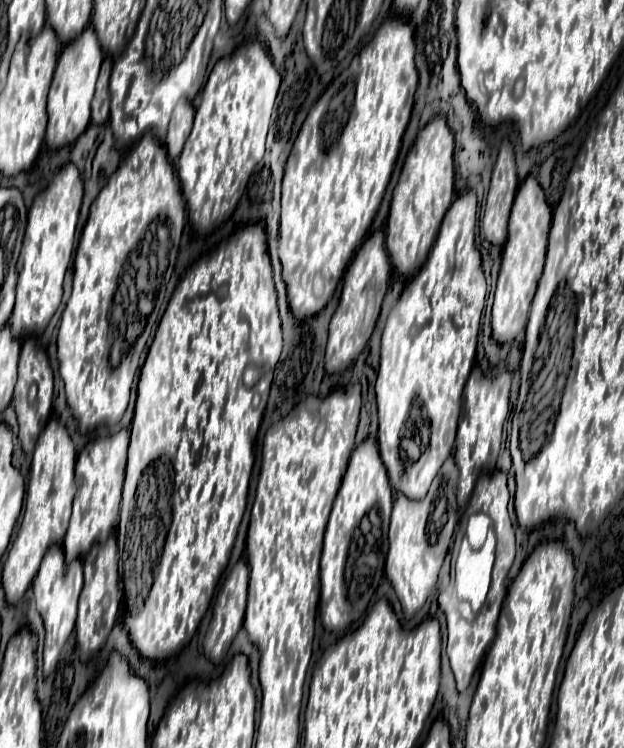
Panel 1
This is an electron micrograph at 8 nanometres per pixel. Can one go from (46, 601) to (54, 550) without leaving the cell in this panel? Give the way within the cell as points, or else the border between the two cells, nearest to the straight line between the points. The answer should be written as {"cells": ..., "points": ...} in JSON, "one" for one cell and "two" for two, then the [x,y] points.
{"cells":"one","points":[[46,596]]}

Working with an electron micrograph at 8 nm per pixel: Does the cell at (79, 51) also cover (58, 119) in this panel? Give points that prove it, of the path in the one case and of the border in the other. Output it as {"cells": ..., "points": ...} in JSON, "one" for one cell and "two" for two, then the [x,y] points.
{"cells":"one","points":[[65,113]]}

